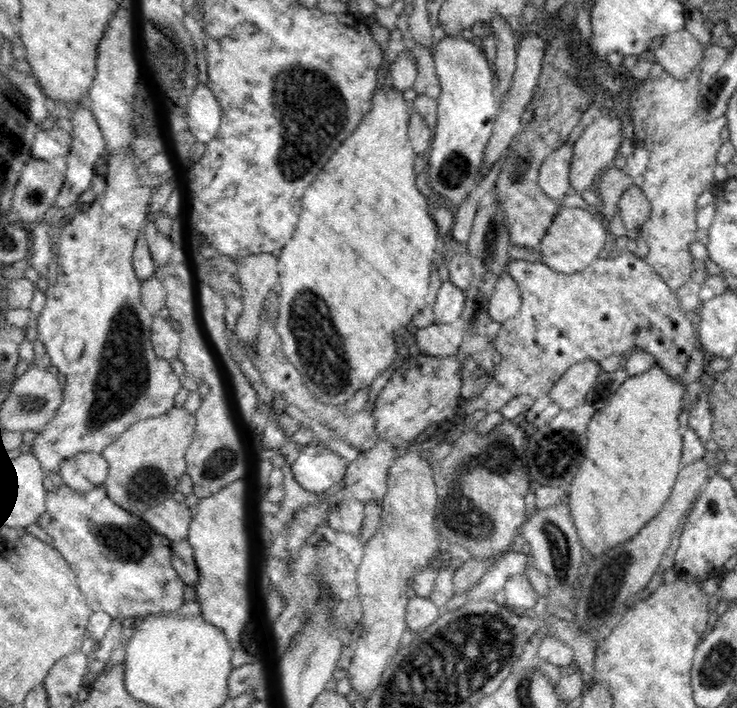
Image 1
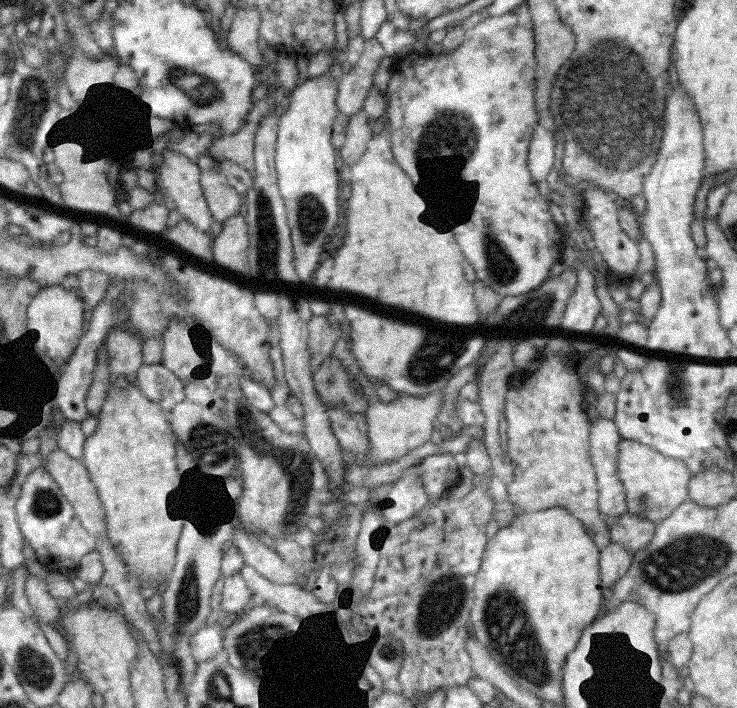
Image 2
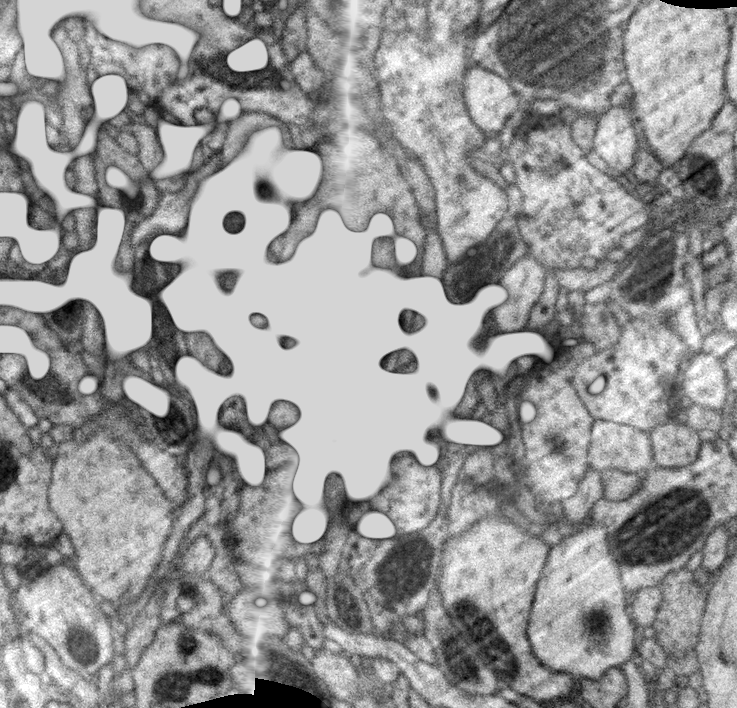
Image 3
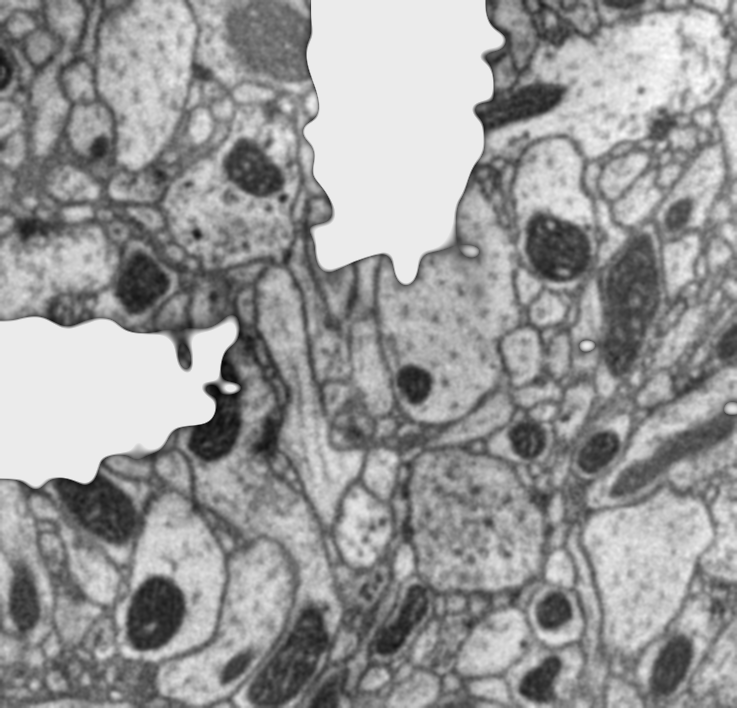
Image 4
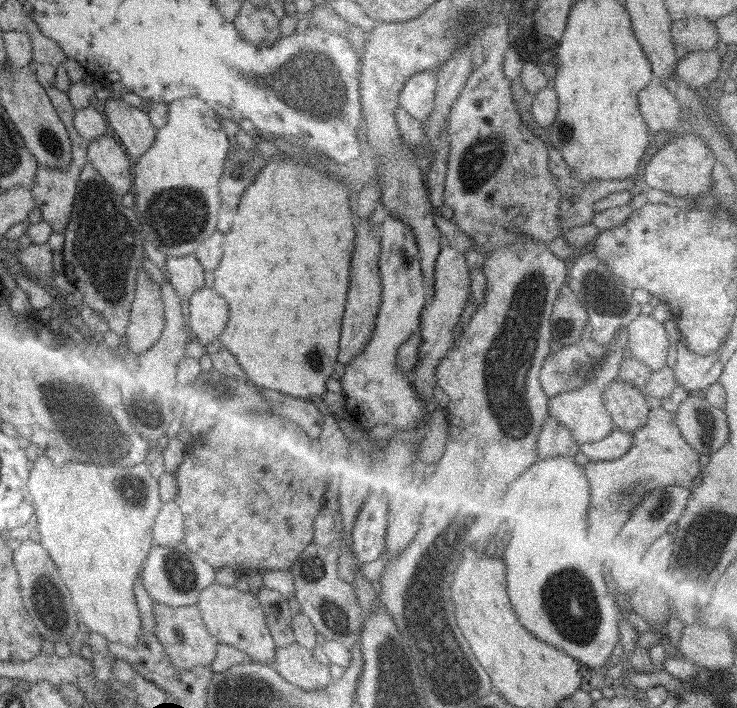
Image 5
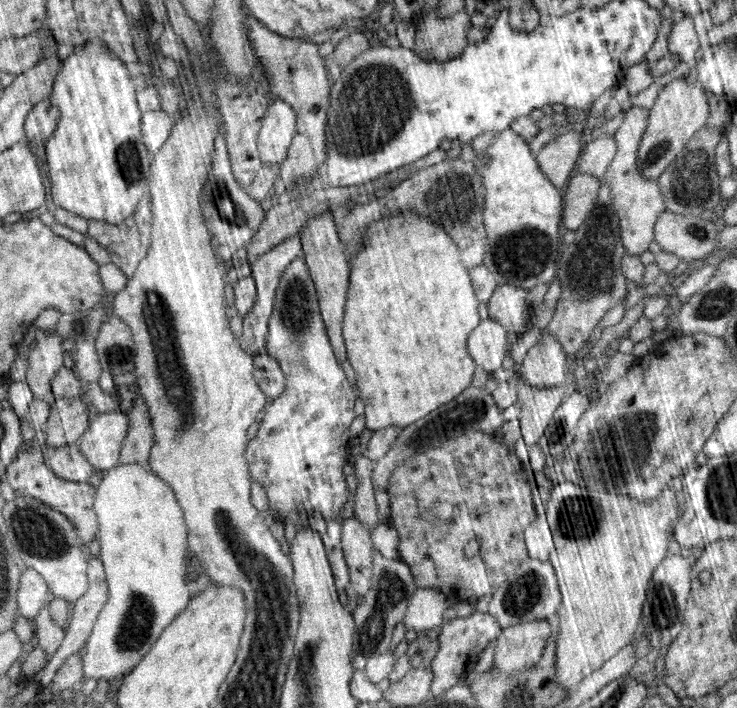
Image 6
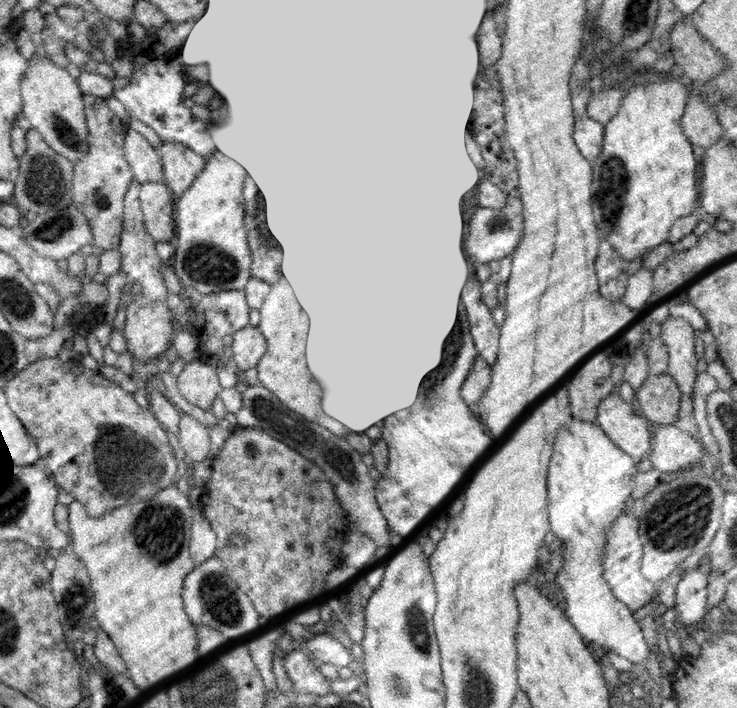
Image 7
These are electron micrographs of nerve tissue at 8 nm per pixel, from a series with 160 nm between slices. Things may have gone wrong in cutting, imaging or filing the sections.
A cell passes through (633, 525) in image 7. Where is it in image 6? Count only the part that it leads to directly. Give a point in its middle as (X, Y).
(80, 622)

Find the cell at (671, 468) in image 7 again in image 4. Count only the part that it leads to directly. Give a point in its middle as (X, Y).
(138, 467)

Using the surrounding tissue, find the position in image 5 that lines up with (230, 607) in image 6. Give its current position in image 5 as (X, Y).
(472, 586)

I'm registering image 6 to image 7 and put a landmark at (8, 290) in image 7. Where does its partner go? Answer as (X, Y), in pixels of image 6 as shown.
(734, 283)

